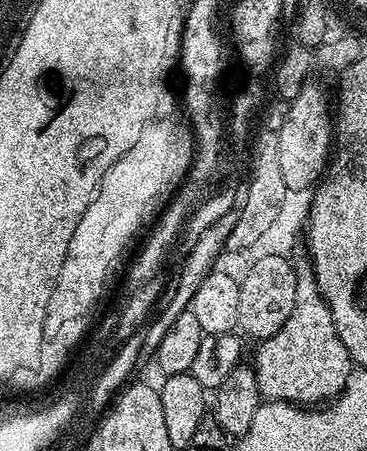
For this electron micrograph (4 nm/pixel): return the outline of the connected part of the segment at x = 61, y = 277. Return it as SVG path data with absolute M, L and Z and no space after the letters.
M168 119L164 124L145 126L137 143L109 167L101 179L94 199L89 203L73 239L69 239L69 251L65 263L55 280L53 295L49 295L51 313L45 311L47 329L59 329L63 321L79 317L87 305L96 308L107 289L107 276L119 261L123 248L135 237L135 232L150 219L166 209L180 191L179 184L188 180L191 163L195 160L197 142L186 124L174 125Z

